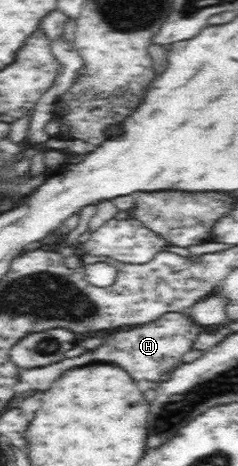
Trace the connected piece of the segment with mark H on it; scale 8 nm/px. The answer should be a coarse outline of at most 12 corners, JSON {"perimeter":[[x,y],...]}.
{"perimeter":[[166,313],[108,333],[74,359],[20,375],[48,389],[64,371],[122,367],[132,381],[161,381],[204,326]]}

